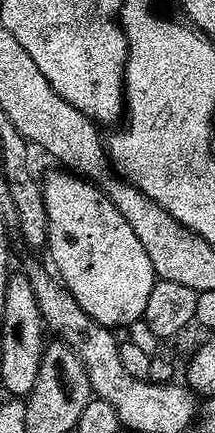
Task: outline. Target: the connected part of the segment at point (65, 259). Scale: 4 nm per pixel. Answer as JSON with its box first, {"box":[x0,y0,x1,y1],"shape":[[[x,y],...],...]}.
{"box":[41,171,157,327],"shape":[[[70,171],[58,172],[49,174],[41,181],[42,213],[49,219],[46,256],[51,256],[58,280],[63,288],[70,291],[73,299],[77,299],[85,315],[108,327],[130,327],[142,318],[145,303],[149,303],[149,291],[153,291],[157,280],[153,263],[149,263],[149,255],[145,255],[145,247],[141,247],[141,239],[133,235],[133,227],[129,227],[125,215],[113,207],[98,185],[92,185],[90,181]]]}

